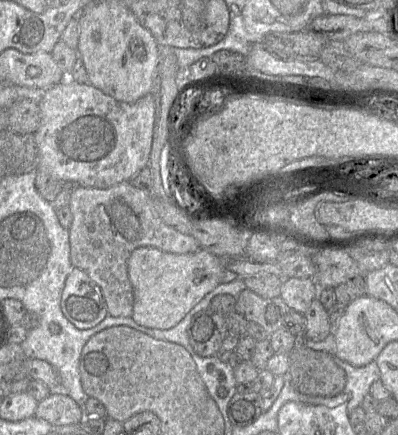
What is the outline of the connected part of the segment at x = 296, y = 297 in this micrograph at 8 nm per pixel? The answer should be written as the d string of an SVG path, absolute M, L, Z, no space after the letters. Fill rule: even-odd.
M284 278L280 297L290 311L304 314L318 292L319 286L314 279Z

